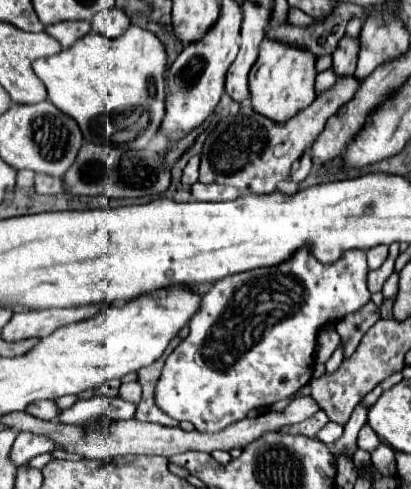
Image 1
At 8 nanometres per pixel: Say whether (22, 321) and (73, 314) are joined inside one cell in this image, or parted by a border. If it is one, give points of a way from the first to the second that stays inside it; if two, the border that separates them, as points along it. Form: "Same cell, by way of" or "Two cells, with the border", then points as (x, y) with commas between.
Same cell, by way of (47, 322)

